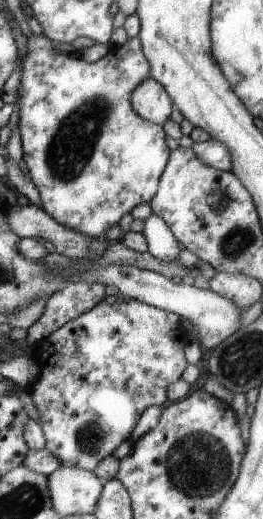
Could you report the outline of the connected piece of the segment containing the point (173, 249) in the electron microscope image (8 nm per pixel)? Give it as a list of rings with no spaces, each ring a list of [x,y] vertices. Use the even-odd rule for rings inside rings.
[[[151,214],[149,218],[144,220],[143,227],[142,234],[147,240],[148,252],[152,256],[165,261],[177,259],[177,254],[181,252],[178,239],[175,232],[160,215]]]

